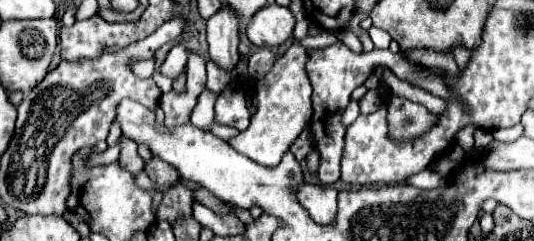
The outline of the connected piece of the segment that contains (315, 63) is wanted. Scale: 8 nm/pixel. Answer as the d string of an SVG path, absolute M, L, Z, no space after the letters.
M335 43L327 49L311 49L309 51L309 63L307 63L307 73L313 85L313 117L311 117L311 129L315 135L315 147L321 153L321 165L319 165L319 181L321 185L335 185L341 179L341 157L343 157L343 137L345 137L345 127L341 125L341 115L351 99L353 89L363 85L367 77L375 71L377 65L387 65L389 69L395 71L399 79L409 81L411 85L417 85L441 99L451 97L451 89L439 79L431 77L427 73L417 71L417 63L405 59L401 53L391 53L389 49L373 49L369 53L353 53L347 45Z

